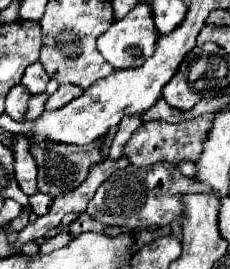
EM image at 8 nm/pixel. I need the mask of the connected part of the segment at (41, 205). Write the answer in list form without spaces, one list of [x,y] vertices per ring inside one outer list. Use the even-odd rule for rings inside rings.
[[[36,192],[34,196],[30,196],[30,208],[32,208],[32,212],[36,216],[46,214],[48,208],[50,208],[50,204],[52,204],[52,196],[46,196],[42,192]]]

